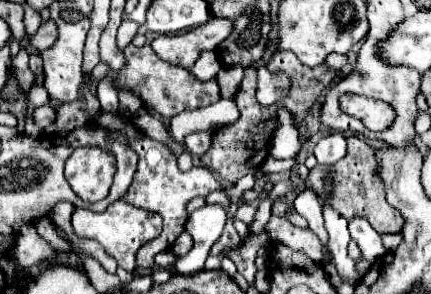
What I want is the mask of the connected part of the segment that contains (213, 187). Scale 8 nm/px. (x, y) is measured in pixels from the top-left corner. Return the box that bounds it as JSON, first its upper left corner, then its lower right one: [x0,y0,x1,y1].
[105,129,225,269]

